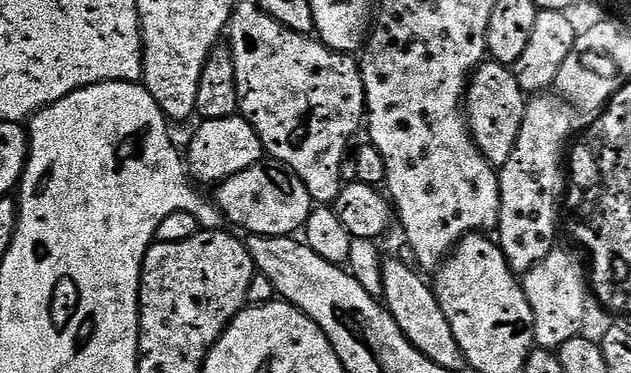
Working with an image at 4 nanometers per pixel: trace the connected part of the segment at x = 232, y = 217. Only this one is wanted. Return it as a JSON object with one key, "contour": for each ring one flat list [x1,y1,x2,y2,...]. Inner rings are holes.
{"contour":[[278,164,267,165,250,166,245,172,237,172,237,176,218,183,219,191,213,195,213,201,230,225,232,222,240,226,248,235,286,238,306,227,313,203,305,184,295,174]]}

